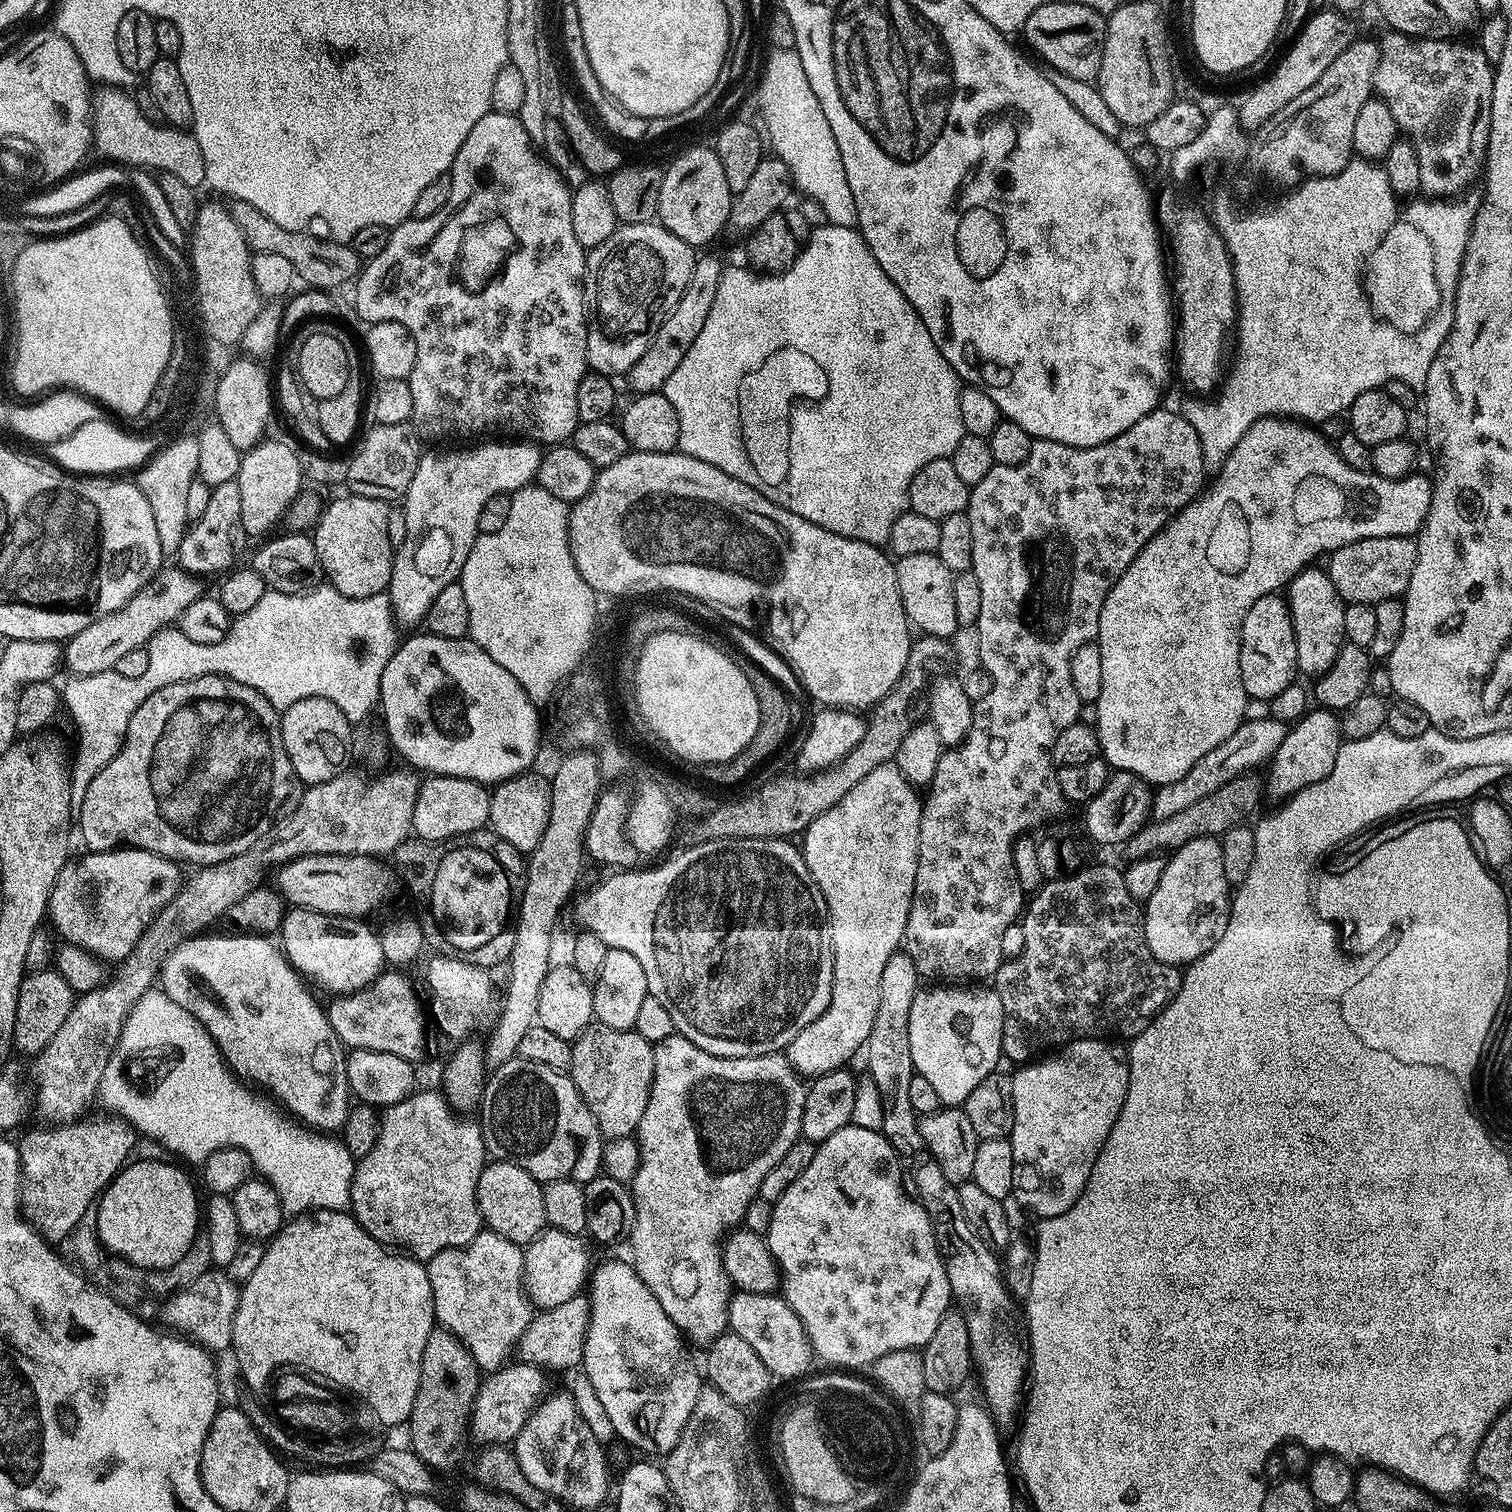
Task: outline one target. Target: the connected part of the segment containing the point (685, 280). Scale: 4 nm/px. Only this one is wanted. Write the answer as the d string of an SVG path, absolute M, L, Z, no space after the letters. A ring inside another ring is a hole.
M659 222L651 224L620 224L616 232L610 238L606 238L606 242L602 242L602 246L591 249L587 253L588 270L587 275L596 283L596 312L594 308L594 315L590 320L590 327L588 330L588 366L593 372L600 372L603 376L609 378L623 377L627 374L634 362L638 362L638 358L642 358L642 354L646 354L646 350L650 346L650 342L658 334L658 330L662 326L662 322L672 312L676 311L678 302L684 297L685 292L688 291L688 283L690 282L690 274L692 273L692 265L694 263L694 249L686 242L682 242L682 238L678 238L674 234L670 234L670 230L666 230L664 225Z

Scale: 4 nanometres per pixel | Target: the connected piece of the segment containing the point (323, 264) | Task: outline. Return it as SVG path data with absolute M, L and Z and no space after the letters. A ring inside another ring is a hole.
M233 199L230 204L230 211L238 230L242 230L242 238L246 238L249 249L253 253L278 254L281 258L287 258L290 266L294 266L297 277L304 280L305 285L316 290L336 290L339 284L344 284L353 279L362 267L360 256L347 243L331 238L319 240L316 236L311 236L311 231L295 232L286 230L283 226L278 226L271 218L266 218L262 210L254 210L246 202Z

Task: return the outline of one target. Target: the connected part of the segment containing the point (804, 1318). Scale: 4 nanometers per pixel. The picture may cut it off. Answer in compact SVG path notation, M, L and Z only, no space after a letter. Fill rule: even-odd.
M850 1123L842 1130L838 1130L838 1134L830 1134L830 1138L816 1145L816 1153L810 1166L806 1166L806 1171L788 1187L786 1194L782 1194L782 1198L778 1198L772 1205L766 1243L782 1273L782 1295L794 1310L794 1314L798 1314L812 1344L813 1353L819 1359L821 1356L826 1363L832 1364L828 1366L835 1366L840 1370L867 1369L875 1360L882 1358L882 1354L890 1354L894 1350L923 1349L930 1342L930 1338L934 1338L938 1322L942 1322L942 1318L950 1311L950 1305L953 1303L950 1282L946 1278L946 1266L940 1257L940 1247L936 1245L932 1223L919 1199L913 1198L910 1192L908 1197L908 1192L904 1189L906 1176L905 1173L904 1176L900 1173L900 1164L902 1165L901 1157L896 1155L883 1132L863 1129L862 1126Z

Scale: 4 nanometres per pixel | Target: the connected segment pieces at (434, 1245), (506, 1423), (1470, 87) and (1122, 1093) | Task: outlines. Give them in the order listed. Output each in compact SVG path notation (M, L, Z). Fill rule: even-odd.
M417 1090L402 1102L383 1109L374 1146L356 1162L350 1186L350 1215L380 1244L403 1250L427 1262L447 1248L465 1248L482 1230L476 1191L486 1163L484 1136L479 1123L459 1118L439 1091Z
M512 1363L485 1375L474 1398L470 1417L470 1436L473 1436L480 1446L511 1445L527 1422L532 1409L545 1395L545 1373L541 1369L535 1368L532 1364Z
M1391 30L1385 31L1384 37L1379 37L1378 43L1380 46L1380 61L1378 62L1378 70L1376 71L1376 82L1374 85L1374 92L1379 99L1384 100L1386 102L1386 106L1390 106L1390 114L1394 114L1394 122L1396 123L1397 129L1407 139L1410 141L1412 145L1412 149L1414 150L1414 154L1418 158L1418 174L1420 175L1420 187L1423 189L1423 191L1426 193L1429 192L1429 197L1432 198L1448 198L1444 196L1456 196L1459 194L1460 191L1463 190L1464 187L1467 186L1468 183L1471 182L1472 179L1479 177L1481 175L1482 169L1485 167L1486 164L1486 157L1488 155L1488 135L1490 134L1490 106L1492 105L1492 78L1494 75L1494 65L1487 60L1486 55L1482 52L1480 47L1473 46L1471 44L1459 44L1461 41L1459 39L1453 38L1451 40L1429 40L1422 36L1407 36L1405 32L1394 32Z
M1074 1040L1011 1073L1014 1090L1014 1126L1010 1137L1014 1150L1012 1196L1036 1218L1057 1216L1070 1210L1084 1192L1090 1170L1094 1170L1094 1162L1106 1138L1110 1138L1118 1114L1122 1114L1122 1102L1126 1102L1130 1066L1125 1053L1120 1048L1112 1048L1112 1044Z

